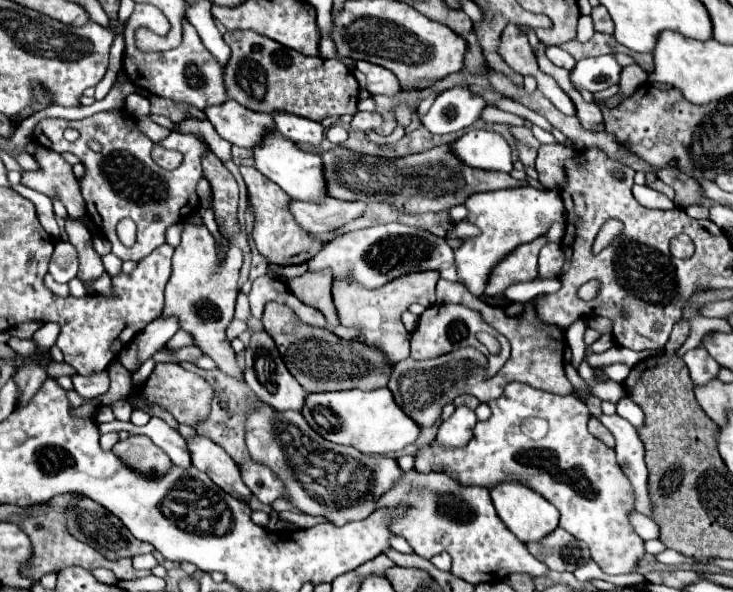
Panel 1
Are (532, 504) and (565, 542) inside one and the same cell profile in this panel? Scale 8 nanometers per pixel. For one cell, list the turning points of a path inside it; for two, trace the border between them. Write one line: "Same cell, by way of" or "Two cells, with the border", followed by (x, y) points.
Two cells, with the border (526, 544), (536, 543), (542, 541), (543, 539), (546, 539), (547, 535), (550, 535), (553, 531), (555, 531), (555, 529), (558, 529), (560, 526)

